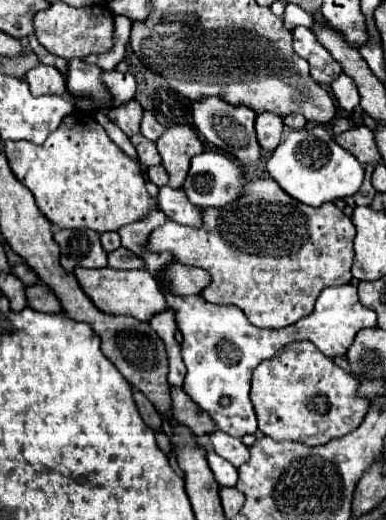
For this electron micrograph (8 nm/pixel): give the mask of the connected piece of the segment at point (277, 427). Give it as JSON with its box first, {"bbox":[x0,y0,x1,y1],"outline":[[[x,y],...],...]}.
{"bbox":[250,342,370,446],"outline":[[[290,342],[290,346],[284,346],[274,358],[260,362],[254,368],[250,400],[258,416],[258,428],[266,436],[274,440],[296,440],[306,446],[320,446],[334,438],[346,436],[362,424],[370,402],[358,394],[358,386],[360,382],[352,374],[338,368],[312,342]]]}

